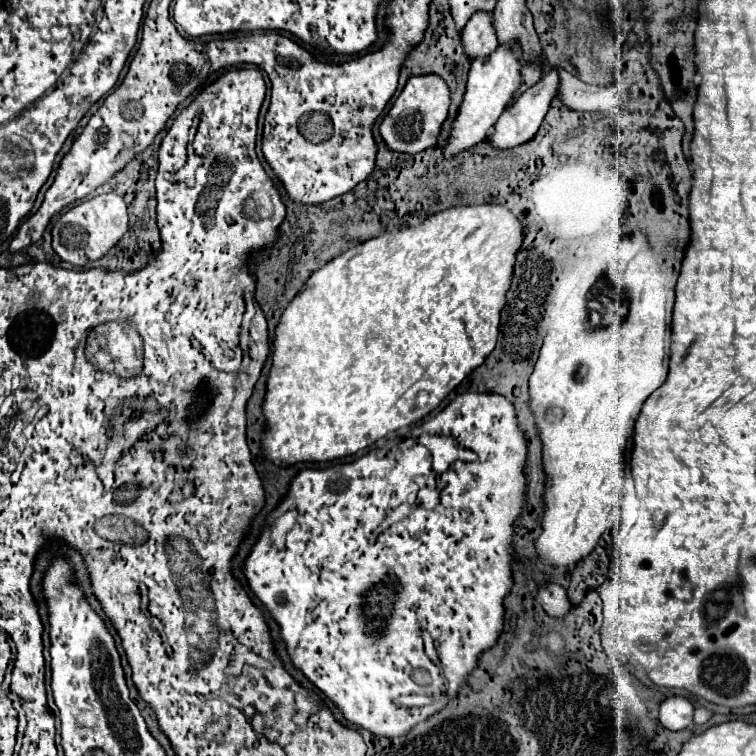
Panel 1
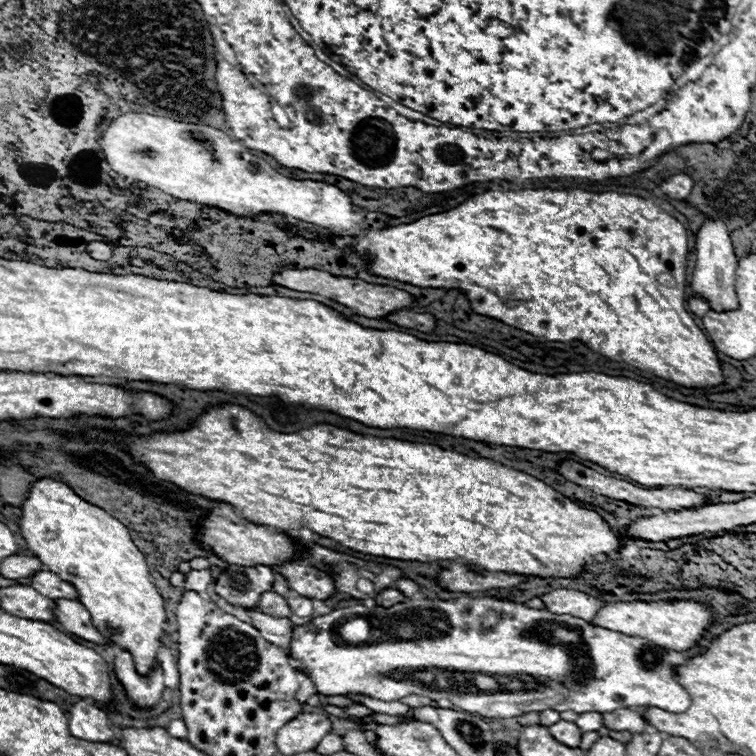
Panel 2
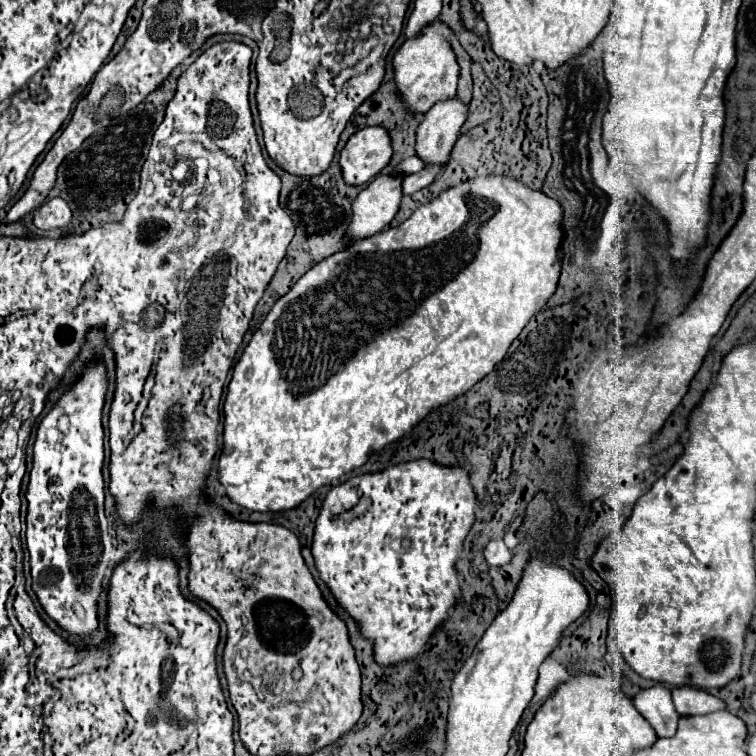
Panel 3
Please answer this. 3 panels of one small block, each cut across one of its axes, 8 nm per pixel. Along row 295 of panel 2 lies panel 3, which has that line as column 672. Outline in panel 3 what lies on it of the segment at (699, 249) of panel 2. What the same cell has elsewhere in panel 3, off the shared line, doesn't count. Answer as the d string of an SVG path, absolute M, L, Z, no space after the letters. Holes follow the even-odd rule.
M652 686L634 696L634 708L648 720L658 736L674 736L680 714L674 708L672 692L664 686Z

